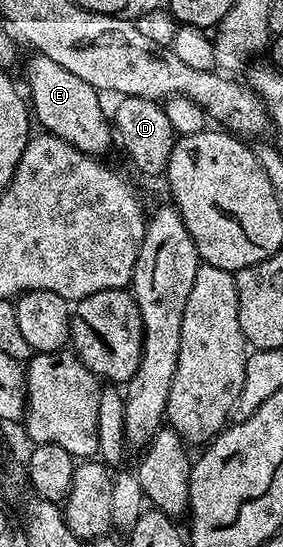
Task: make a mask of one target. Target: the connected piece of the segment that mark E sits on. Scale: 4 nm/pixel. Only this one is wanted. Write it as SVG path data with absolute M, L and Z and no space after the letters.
M33 52L28 66L24 69L24 77L28 80L27 96L30 98L30 109L34 114L34 121L41 126L43 132L53 133L58 139L78 147L83 153L99 158L114 145L114 125L104 114L101 94L86 79L78 79L71 71L66 71L54 59L46 59L46 55Z

